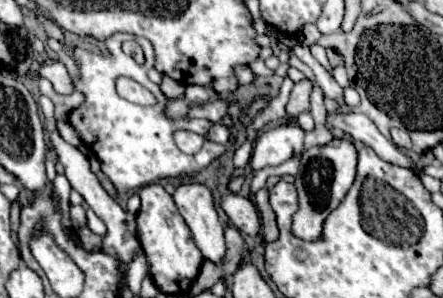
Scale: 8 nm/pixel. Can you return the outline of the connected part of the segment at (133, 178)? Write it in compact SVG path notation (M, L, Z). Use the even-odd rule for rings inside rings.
M114 34L114 36L106 38L106 50L108 50L108 54L88 52L78 46L72 48L74 62L80 72L80 78L72 80L72 84L74 84L74 90L84 94L84 102L68 114L68 120L70 120L70 126L76 130L78 138L86 146L92 148L92 152L96 154L98 162L100 162L102 172L112 180L118 194L142 188L144 184L156 182L158 178L194 176L196 172L200 172L210 162L214 162L216 158L220 158L222 154L226 154L230 150L230 146L236 142L234 134L228 138L226 144L216 144L206 138L208 130L212 128L210 120L206 120L206 118L198 118L198 120L196 118L168 118L164 114L170 100L148 78L148 70L154 66L154 50L146 38L130 36L130 34ZM124 40L140 40L140 44L144 48L144 56L146 56L146 62L142 66L136 64L134 56L128 56L122 52ZM118 76L130 76L136 82L140 82L142 86L146 86L150 92L154 92L154 96L158 98L158 104L146 108L146 106L138 106L138 104L132 104L132 102L120 98L116 94L116 78ZM180 128L204 136L204 146L196 156L186 156L184 152L178 150L178 146L172 138L172 132L180 130Z

